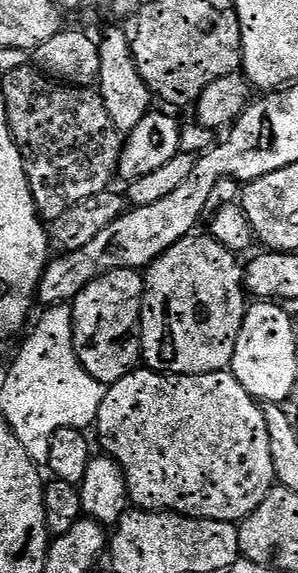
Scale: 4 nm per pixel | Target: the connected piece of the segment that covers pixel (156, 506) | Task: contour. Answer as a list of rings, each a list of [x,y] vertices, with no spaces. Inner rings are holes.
[[[147,366],[130,370],[118,382],[114,382],[105,391],[102,398],[102,406],[98,410],[98,418],[94,425],[94,432],[100,435],[100,444],[105,453],[120,463],[120,469],[124,471],[124,477],[128,483],[128,494],[133,504],[140,510],[163,510],[165,512],[179,512],[185,516],[192,516],[195,520],[226,520],[239,522],[245,520],[270,494],[270,490],[276,484],[274,474],[274,458],[270,458],[270,434],[266,430],[266,418],[264,409],[252,395],[238,382],[238,378],[231,371],[203,372],[197,376],[169,376],[159,372],[153,372]]]

